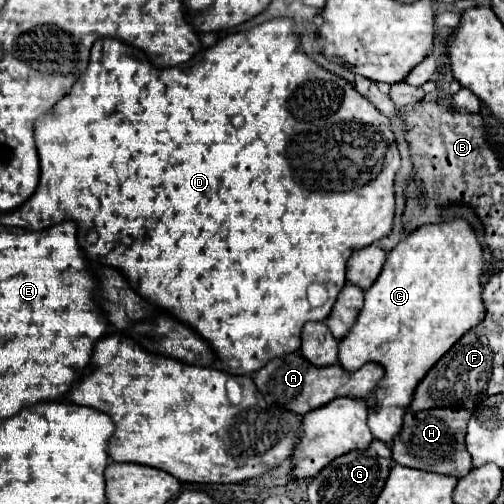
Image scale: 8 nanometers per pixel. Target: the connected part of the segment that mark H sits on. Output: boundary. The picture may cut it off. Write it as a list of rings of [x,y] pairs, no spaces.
[[[435,408],[417,414],[407,412],[403,428],[393,440],[393,460],[409,468],[463,478],[473,468],[471,456],[465,448],[465,430],[469,418],[471,414],[463,408]]]

